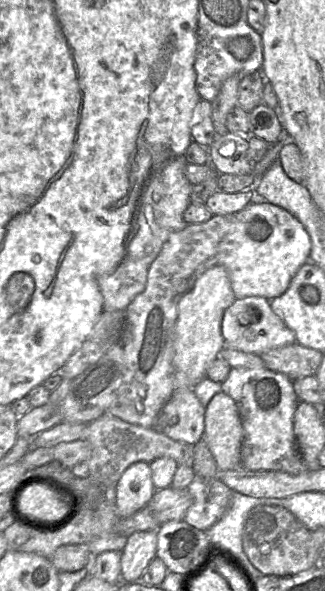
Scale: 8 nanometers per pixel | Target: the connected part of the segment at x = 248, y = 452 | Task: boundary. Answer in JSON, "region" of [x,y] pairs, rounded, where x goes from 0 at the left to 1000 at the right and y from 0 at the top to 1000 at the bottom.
{"region":[[[714,623],[680,648],[689,667],[726,684],[748,723],[742,788],[766,797],[926,802],[948,797],[905,736],[902,709],[923,680],[902,645],[858,629]]]}

